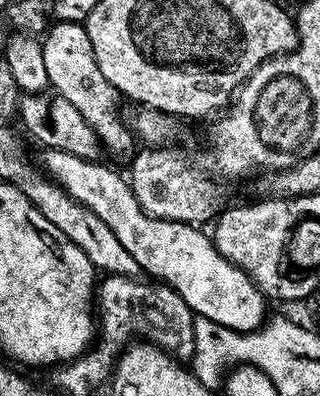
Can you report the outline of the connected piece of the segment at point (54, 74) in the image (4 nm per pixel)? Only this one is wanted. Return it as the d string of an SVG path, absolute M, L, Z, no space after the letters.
M52 23L41 43L50 87L56 88L54 91L58 95L64 96L69 102L73 102L73 106L77 106L81 118L85 118L85 122L89 122L89 126L97 134L104 153L112 152L115 156L130 157L137 148L136 137L125 120L119 117L121 97L118 90L105 82L105 74L97 70L97 62L93 58L93 44L89 42L86 27L81 24Z

